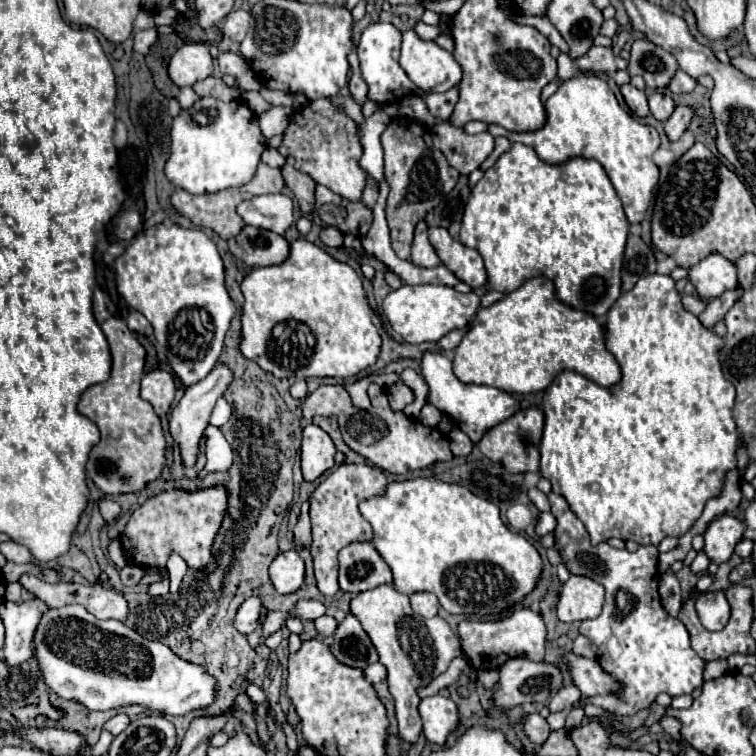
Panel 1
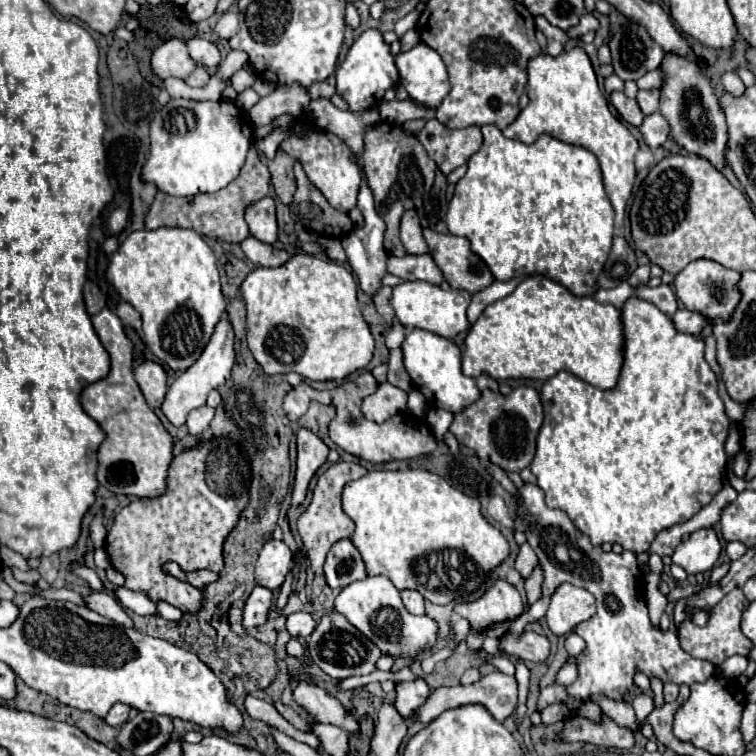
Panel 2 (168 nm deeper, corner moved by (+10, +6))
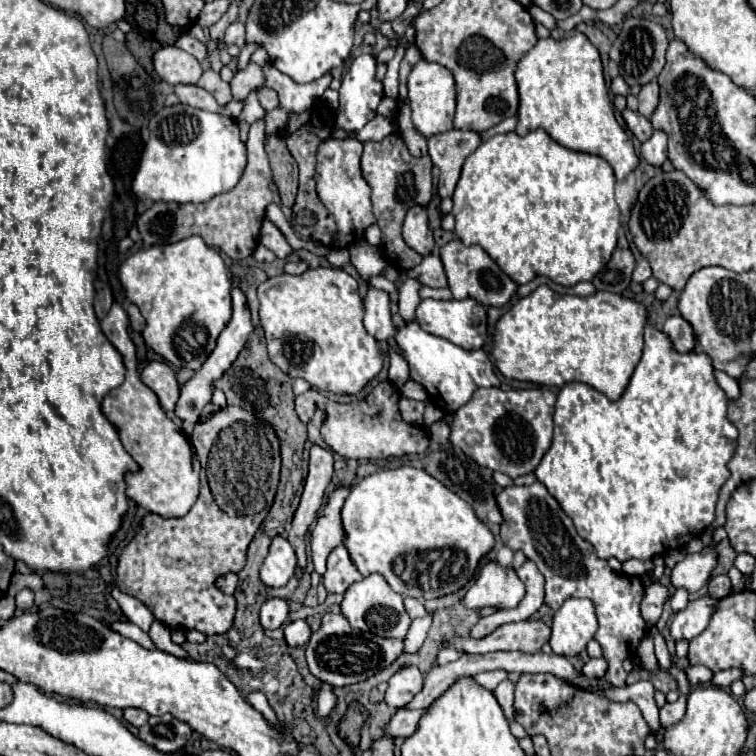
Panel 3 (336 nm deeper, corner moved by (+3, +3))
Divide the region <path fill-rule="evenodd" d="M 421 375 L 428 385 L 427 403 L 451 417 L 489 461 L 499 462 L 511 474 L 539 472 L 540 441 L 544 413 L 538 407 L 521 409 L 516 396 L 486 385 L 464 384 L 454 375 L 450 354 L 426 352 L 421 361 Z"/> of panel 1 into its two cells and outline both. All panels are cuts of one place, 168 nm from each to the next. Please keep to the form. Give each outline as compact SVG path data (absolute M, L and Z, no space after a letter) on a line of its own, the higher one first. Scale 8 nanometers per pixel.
M441 351L426 352L421 361L421 373L429 389L426 402L451 417L457 429L462 430L474 445L478 445L478 441L482 440L482 437L492 428L521 410L518 398L508 392L493 386L460 382L454 375L450 354L441 353Z
M538 407L519 410L508 420L498 424L478 441L477 447L489 461L499 462L511 474L539 472L540 441L544 430L544 413Z

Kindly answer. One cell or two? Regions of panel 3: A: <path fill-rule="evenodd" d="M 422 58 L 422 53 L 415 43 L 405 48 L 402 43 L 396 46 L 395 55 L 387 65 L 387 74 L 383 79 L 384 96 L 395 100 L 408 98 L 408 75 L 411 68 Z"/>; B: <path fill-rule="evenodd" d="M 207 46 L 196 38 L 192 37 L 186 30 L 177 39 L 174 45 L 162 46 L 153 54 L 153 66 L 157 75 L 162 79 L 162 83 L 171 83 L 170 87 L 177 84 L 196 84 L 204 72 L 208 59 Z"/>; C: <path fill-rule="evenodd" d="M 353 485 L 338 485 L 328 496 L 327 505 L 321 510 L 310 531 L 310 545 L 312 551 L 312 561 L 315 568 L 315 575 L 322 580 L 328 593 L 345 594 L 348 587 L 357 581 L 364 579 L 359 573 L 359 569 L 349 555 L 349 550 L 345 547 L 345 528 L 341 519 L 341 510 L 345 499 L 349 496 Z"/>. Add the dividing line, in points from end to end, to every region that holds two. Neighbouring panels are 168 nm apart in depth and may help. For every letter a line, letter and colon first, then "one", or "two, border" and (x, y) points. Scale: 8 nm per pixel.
A: two, border (406, 48), (397, 69), (398, 99)
B: two, border (174, 44), (186, 50), (203, 63)
C: two, border (343, 544), (339, 544), (328, 555), (325, 570), (320, 578)

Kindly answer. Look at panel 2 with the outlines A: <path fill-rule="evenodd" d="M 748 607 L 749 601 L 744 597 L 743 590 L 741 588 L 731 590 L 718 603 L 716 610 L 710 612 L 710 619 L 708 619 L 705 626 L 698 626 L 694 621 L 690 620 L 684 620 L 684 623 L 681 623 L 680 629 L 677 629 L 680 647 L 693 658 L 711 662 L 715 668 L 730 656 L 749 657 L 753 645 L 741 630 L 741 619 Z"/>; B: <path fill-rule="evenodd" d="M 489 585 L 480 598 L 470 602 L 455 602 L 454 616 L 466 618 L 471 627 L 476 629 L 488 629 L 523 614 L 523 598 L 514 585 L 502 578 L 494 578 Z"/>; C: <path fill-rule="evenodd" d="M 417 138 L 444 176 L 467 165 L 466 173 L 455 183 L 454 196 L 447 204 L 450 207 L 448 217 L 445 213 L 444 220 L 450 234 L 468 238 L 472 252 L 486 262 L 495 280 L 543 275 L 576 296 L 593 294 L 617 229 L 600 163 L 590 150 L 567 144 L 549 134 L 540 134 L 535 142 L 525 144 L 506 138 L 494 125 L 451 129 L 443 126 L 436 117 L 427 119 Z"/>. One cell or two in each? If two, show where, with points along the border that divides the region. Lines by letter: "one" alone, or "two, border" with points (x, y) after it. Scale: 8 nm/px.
A: one
B: one
C: two, border (481, 127), (482, 141), (480, 147), (466, 163)

